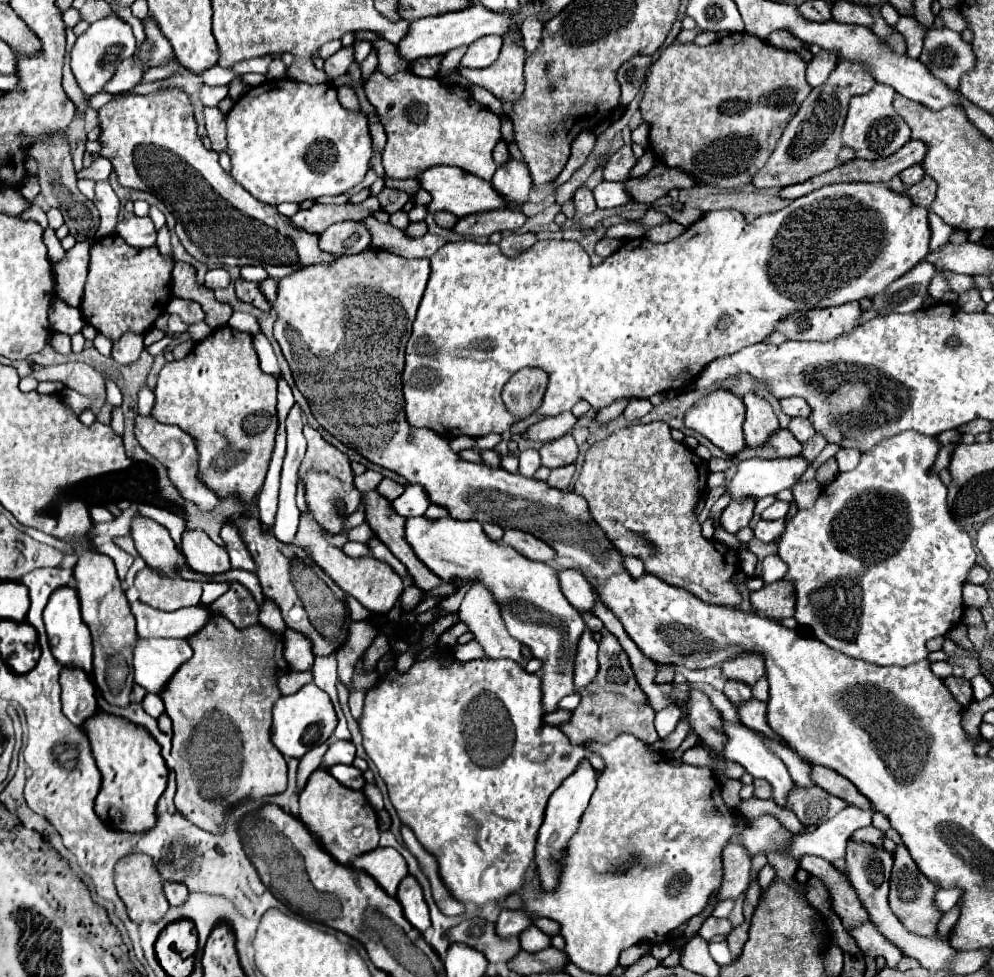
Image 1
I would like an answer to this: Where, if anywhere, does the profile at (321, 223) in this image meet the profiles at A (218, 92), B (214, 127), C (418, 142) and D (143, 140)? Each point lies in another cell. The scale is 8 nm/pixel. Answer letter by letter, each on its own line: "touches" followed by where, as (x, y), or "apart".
A: apart
B: apart
C: apart
D: touches (301, 229)

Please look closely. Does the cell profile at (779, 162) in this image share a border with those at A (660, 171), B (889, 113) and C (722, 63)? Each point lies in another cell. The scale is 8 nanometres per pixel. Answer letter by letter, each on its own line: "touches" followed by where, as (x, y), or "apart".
A: apart
B: touches (847, 110)
C: touches (780, 137)

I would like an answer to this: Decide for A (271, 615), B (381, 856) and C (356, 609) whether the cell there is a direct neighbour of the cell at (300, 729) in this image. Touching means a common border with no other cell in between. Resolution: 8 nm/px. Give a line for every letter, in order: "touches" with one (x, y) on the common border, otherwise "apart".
A: apart
B: apart
C: apart

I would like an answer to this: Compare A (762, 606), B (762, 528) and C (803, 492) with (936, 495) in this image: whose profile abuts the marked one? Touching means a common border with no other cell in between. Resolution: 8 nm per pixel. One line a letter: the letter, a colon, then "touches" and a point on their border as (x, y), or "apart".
A: touches (794, 594)
B: touches (784, 530)
C: touches (814, 503)

